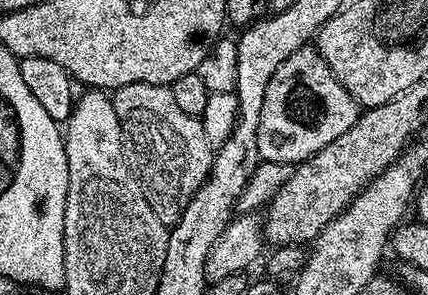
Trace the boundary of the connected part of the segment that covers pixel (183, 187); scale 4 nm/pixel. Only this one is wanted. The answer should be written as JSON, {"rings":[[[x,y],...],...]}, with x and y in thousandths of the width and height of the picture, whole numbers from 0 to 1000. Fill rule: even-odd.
{"rings":[[[353,281],[290,288],[264,312],[262,332],[271,397],[280,397],[285,478],[304,576],[322,603],[346,695],[355,695],[355,722],[364,722],[364,736],[374,736],[379,756],[404,763],[414,756],[435,698],[491,597],[505,505],[477,451],[470,400],[428,383],[414,363],[411,329],[402,329],[402,302],[395,288],[355,288]]]}

